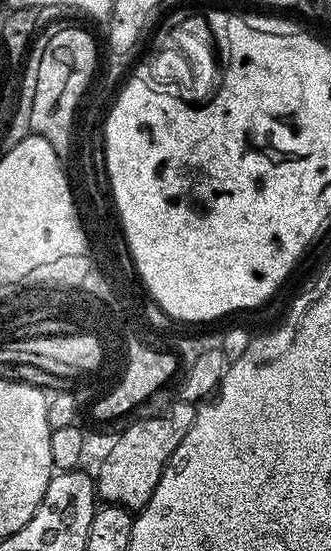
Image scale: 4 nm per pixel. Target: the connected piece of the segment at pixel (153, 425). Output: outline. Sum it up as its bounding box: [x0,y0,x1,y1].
[96,402,195,510]

